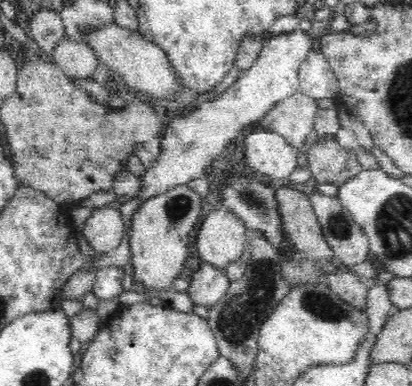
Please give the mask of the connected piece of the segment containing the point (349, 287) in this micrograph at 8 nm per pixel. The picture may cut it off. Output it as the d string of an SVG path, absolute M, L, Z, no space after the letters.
M337 265L325 280L328 287L335 292L341 300L347 304L358 308L358 310L366 310L367 308L367 287L357 277L350 267L345 265Z

